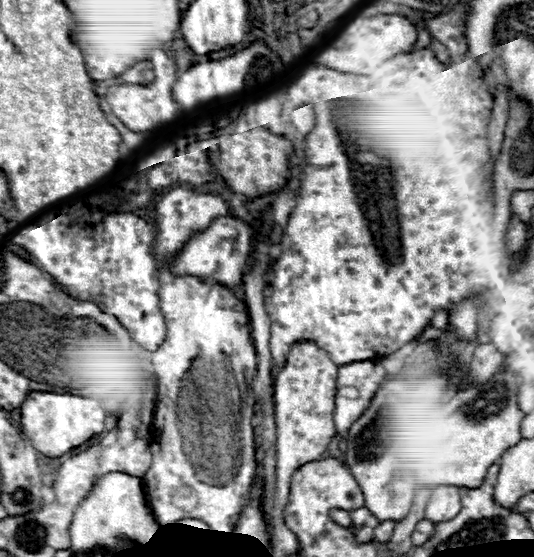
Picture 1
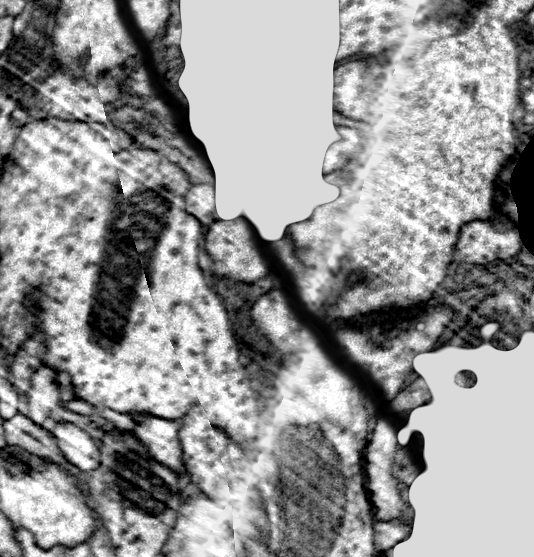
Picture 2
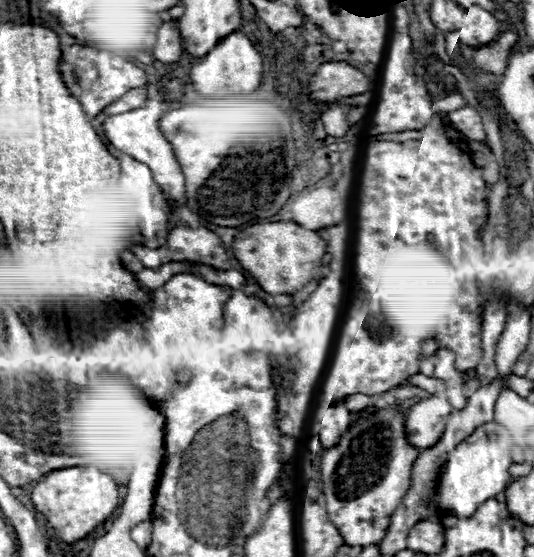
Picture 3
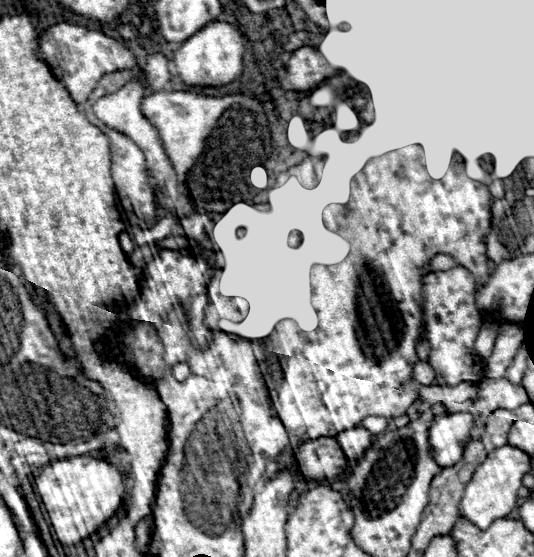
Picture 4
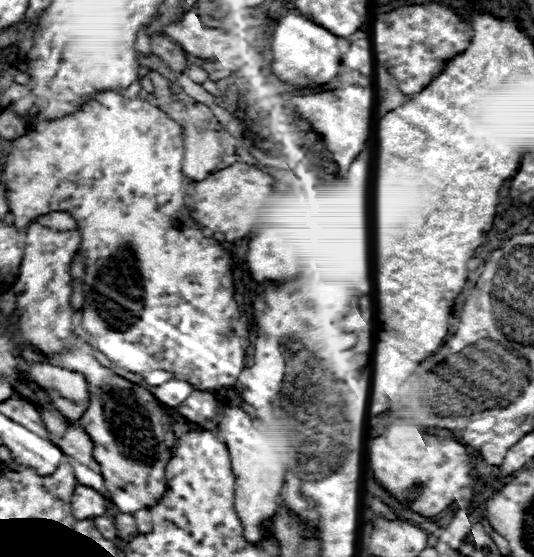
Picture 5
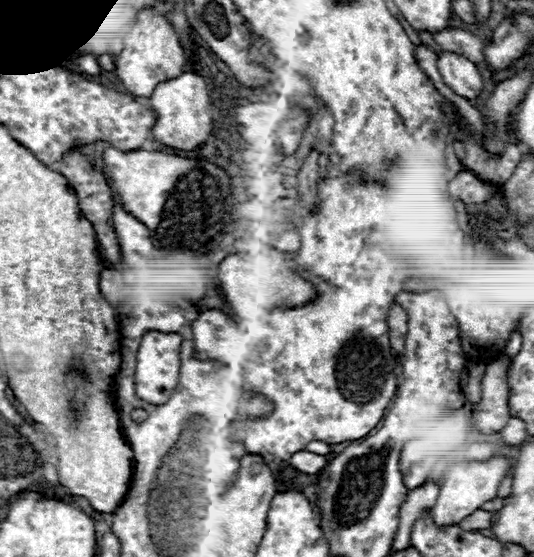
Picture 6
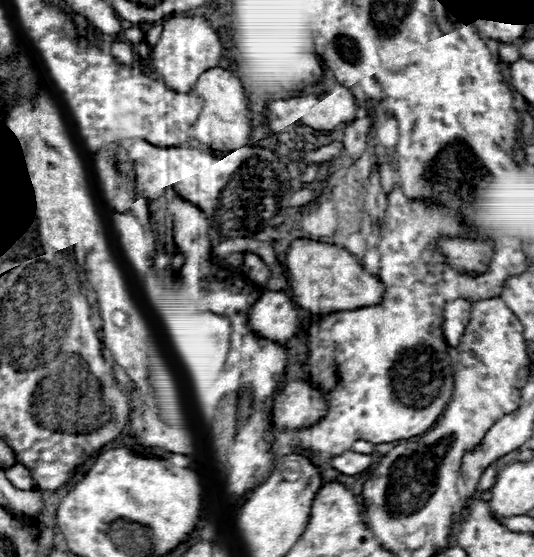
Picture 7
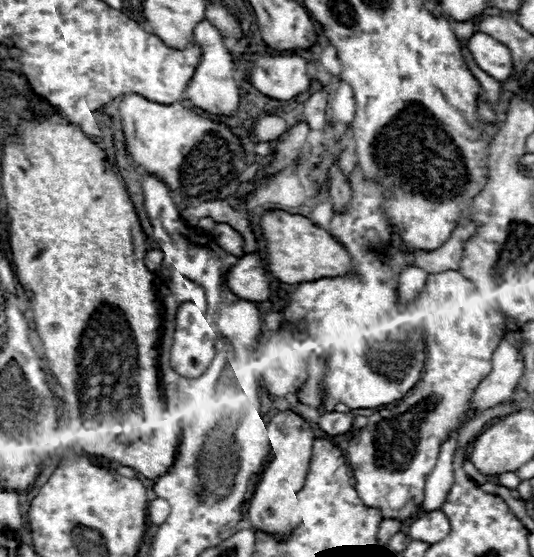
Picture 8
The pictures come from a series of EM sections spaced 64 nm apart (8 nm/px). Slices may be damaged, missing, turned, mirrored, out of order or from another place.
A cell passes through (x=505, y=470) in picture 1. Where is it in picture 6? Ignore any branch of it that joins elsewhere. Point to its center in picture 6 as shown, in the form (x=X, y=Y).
(x=531, y=517)

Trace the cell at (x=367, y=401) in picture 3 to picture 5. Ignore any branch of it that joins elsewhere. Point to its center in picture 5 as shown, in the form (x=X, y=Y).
(x=154, y=378)

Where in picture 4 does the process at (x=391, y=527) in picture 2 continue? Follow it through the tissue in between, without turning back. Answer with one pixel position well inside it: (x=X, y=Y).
(x=144, y=530)

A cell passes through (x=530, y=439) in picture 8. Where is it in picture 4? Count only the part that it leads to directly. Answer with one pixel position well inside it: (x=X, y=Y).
(x=492, y=494)

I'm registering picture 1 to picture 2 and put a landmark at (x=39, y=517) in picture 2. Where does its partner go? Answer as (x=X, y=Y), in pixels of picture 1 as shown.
(x=480, y=453)

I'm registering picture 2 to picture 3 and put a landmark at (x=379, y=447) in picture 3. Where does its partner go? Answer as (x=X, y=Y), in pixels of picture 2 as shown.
(x=118, y=464)

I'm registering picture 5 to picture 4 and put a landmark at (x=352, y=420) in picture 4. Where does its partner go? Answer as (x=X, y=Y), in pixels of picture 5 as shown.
(x=171, y=371)

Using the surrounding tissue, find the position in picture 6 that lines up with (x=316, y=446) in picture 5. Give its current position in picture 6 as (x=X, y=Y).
(x=172, y=534)

